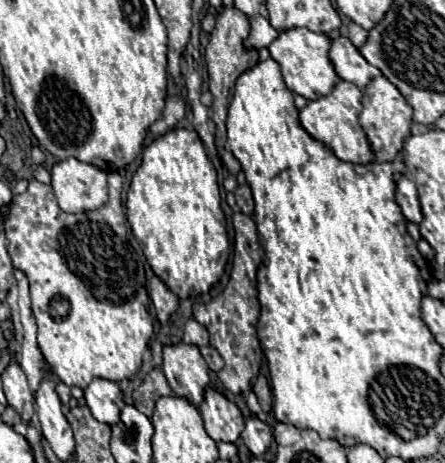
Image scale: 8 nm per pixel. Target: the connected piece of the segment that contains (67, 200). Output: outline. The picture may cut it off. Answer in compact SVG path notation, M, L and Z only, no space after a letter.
M67 158L53 166L51 178L57 204L65 212L97 210L107 202L107 174L91 164Z

